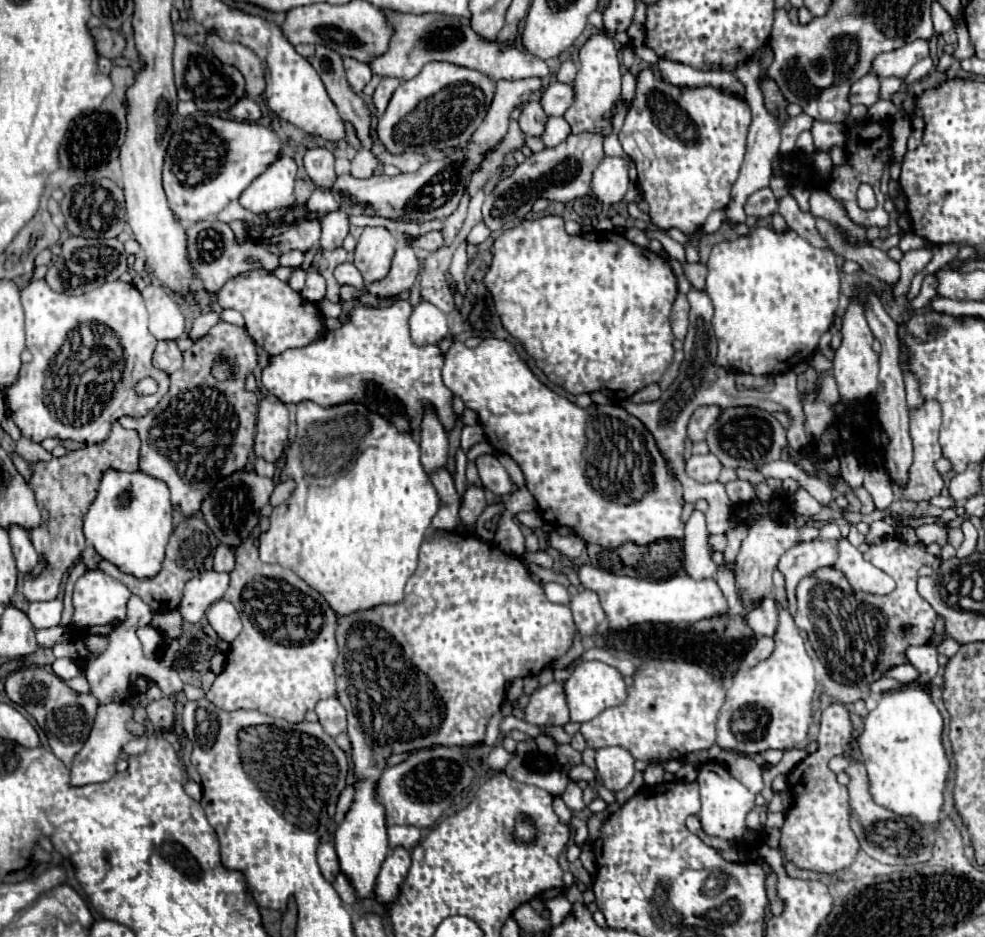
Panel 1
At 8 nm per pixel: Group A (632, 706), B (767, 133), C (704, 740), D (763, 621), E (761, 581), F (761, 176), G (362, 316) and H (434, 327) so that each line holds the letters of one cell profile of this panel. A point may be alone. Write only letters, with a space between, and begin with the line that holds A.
A C
B F
D
E
G
H

